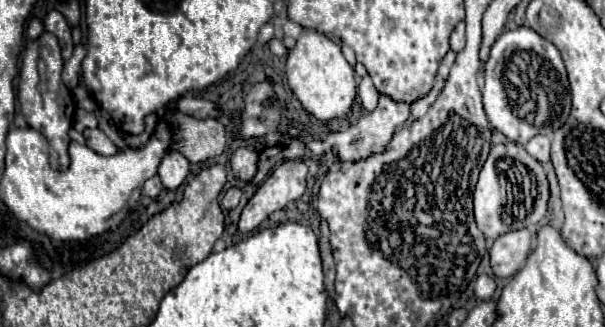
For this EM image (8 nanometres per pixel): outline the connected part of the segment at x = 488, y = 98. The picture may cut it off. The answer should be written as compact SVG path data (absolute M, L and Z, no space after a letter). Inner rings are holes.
M517 27L505 31L491 47L489 59L483 69L483 109L489 123L503 133L507 139L525 145L539 133L553 131L561 127L569 117L571 95L569 95L569 81L567 71L561 59L561 53L553 43L543 39L531 27ZM543 93L549 101L551 123L537 127L535 113L537 113L537 95Z

